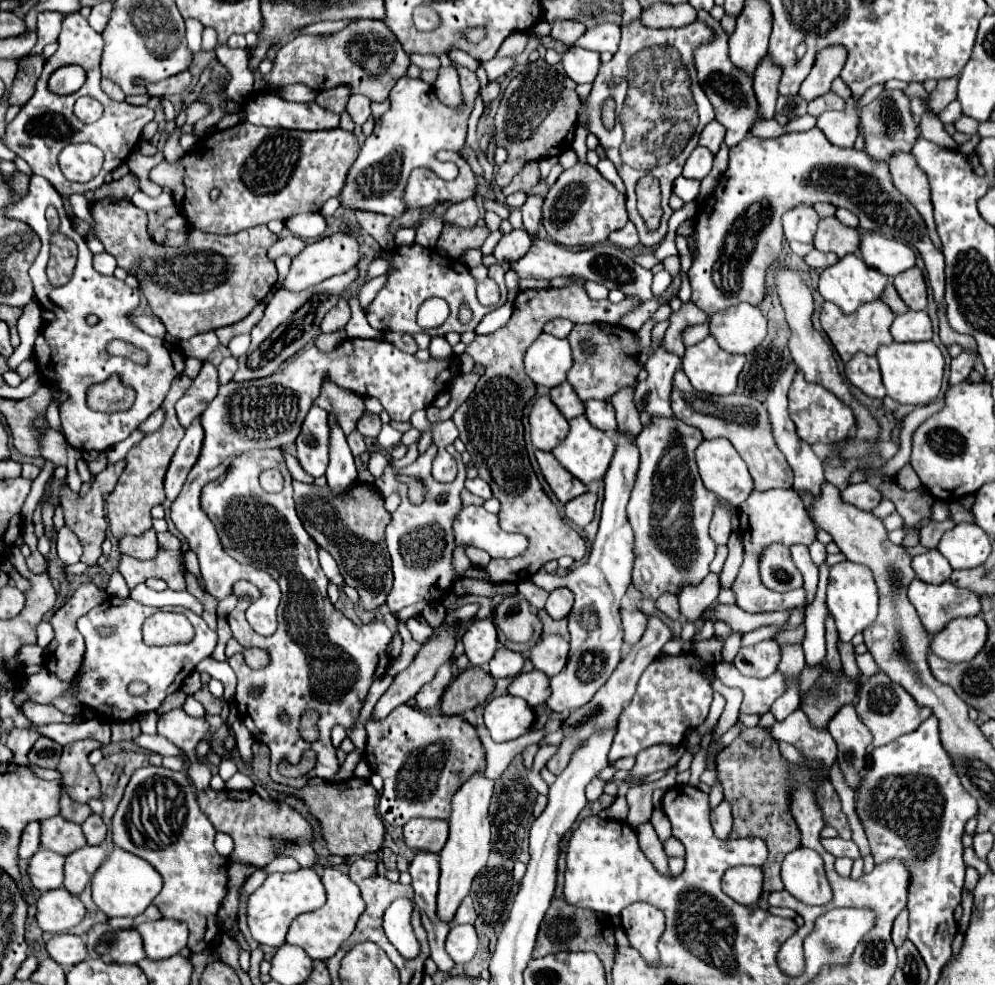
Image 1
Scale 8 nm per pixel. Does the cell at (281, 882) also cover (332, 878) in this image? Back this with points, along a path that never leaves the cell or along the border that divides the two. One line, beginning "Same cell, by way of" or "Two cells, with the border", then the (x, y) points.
Two cells, with the border (286, 942), (290, 923), (298, 915), (320, 909), (326, 903), (327, 897), (320, 871)

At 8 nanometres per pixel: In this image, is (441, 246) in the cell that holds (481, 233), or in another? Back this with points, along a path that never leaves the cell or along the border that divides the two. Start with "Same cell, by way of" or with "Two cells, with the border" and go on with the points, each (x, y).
Same cell, by way of (450, 247)

